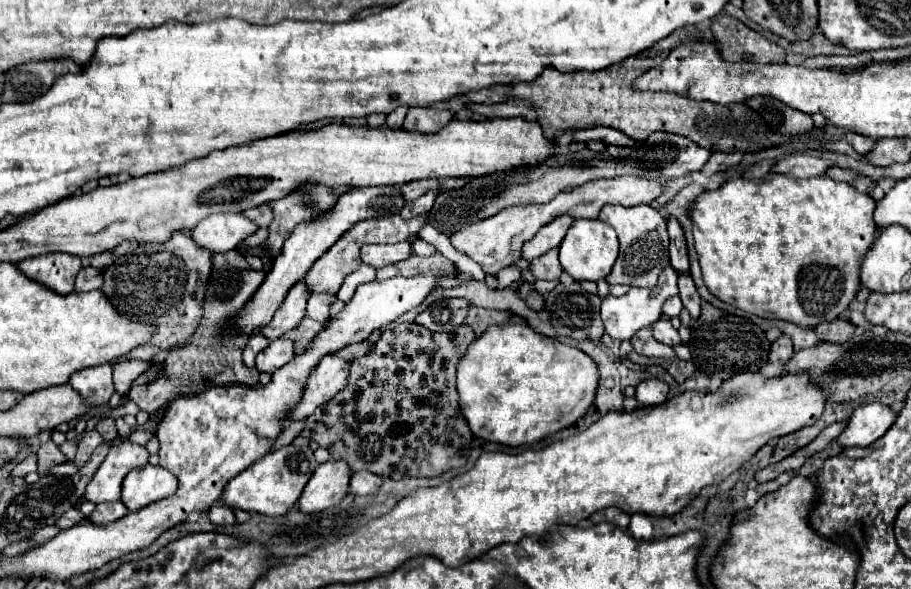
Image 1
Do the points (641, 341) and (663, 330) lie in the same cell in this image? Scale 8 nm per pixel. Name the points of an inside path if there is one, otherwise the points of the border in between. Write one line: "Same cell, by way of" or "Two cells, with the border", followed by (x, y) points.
Two cells, with the border (652, 325), (652, 332), (654, 338), (656, 338), (658, 342), (662, 342), (662, 344), (667, 344), (668, 346), (674, 347)

